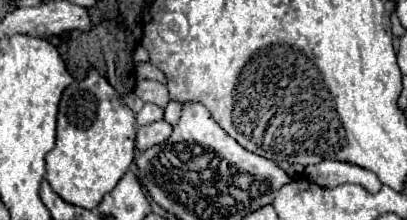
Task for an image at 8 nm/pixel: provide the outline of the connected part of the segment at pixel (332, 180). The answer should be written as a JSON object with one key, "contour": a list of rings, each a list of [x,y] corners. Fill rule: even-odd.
{"contour":[[[322,161],[320,165],[310,165],[306,167],[304,175],[324,187],[336,187],[342,183],[358,183],[370,193],[378,193],[382,189],[382,183],[378,181],[374,173],[360,169],[356,165],[340,163],[340,161]]]}

